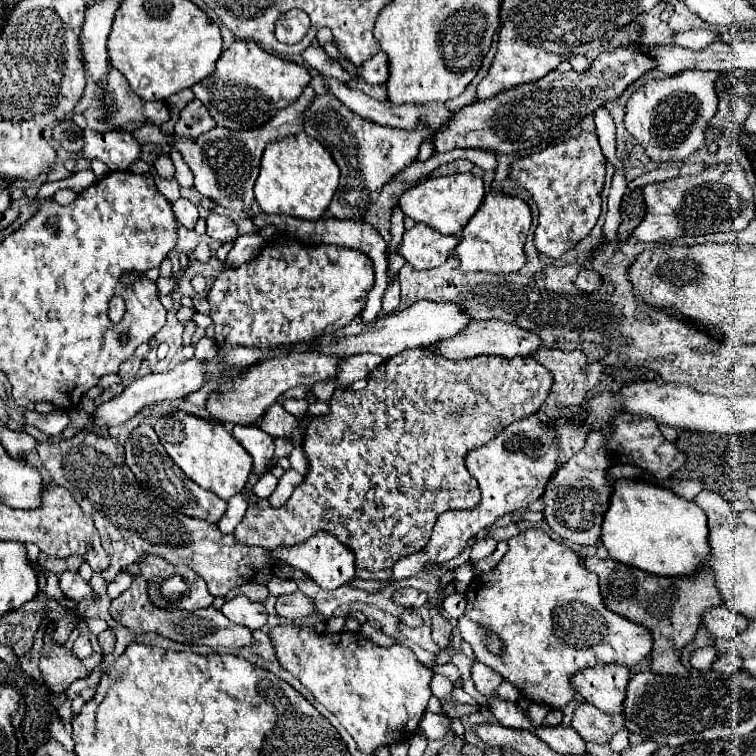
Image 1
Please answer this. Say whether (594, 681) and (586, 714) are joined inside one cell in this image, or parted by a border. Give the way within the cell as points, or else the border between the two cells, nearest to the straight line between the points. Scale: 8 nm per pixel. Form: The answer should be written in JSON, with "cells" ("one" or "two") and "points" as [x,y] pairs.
{"cells":"two","points":[[581,699],[586,700],[588,703],[591,703],[592,705],[595,705],[596,707],[598,707],[598,709],[601,709],[606,713],[622,714]]}

